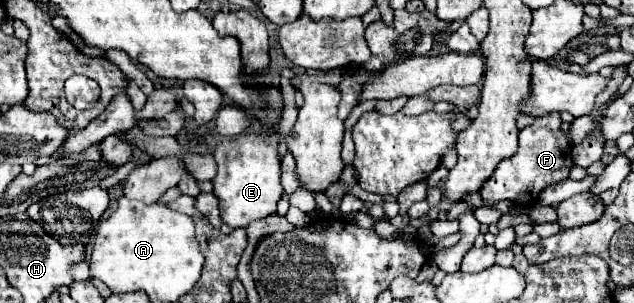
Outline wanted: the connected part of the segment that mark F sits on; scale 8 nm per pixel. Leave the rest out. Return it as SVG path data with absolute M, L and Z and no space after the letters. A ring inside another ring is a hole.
M548 113L544 117L538 117L532 125L520 131L518 153L504 159L500 167L496 167L496 175L492 175L482 185L480 195L488 205L502 201L502 199L510 199L520 205L530 205L526 201L534 199L544 187L566 179L570 165L572 165L570 143L568 143L566 133L562 131L562 119L558 113Z

